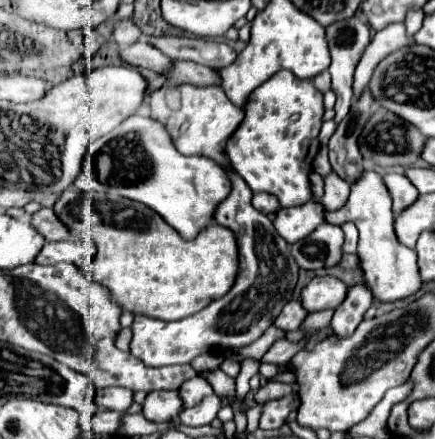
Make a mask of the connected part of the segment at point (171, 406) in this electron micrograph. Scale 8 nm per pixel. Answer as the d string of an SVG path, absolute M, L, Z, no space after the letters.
M152 391L146 395L142 405L142 415L152 423L170 421L182 409L178 391Z

